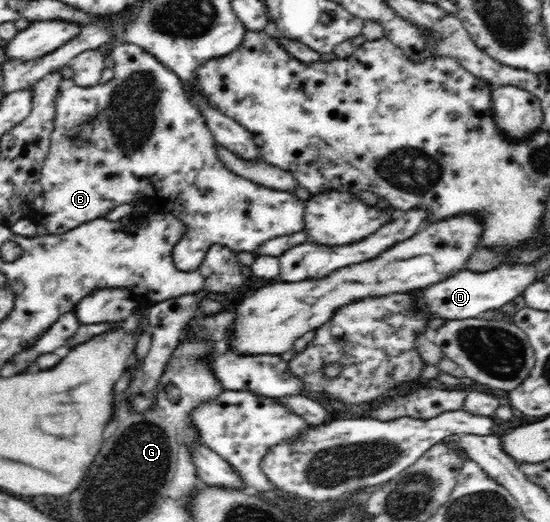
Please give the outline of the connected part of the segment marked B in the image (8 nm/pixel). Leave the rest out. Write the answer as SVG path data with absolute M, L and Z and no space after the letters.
M118 44L112 48L111 56L114 60L113 76L110 82L105 84L98 83L96 86L81 87L76 84L66 84L61 88L54 100L55 117L53 120L54 130L50 134L50 148L47 158L43 164L43 170L40 177L42 186L42 196L44 204L42 210L37 214L36 220L43 224L50 234L64 234L68 230L76 228L85 222L90 222L95 218L105 218L105 215L114 207L120 204L131 204L136 199L160 200L165 202L176 202L176 217L186 225L186 234L180 239L180 242L172 250L172 259L174 265L183 271L196 270L206 255L208 247L211 244L224 245L230 247L232 251L254 251L264 242L278 238L279 236L291 235L300 232L304 228L305 203L292 192L281 192L280 190L270 190L234 174L230 169L224 166L224 163L218 158L216 153L216 142L213 134L205 123L203 114L198 107L191 102L184 87L180 83L178 75L162 65L150 52L143 50L140 46L132 44Z

